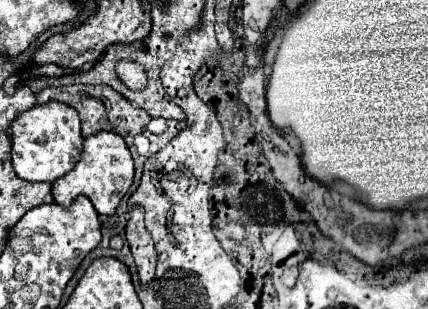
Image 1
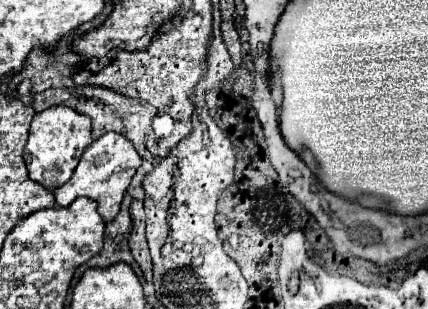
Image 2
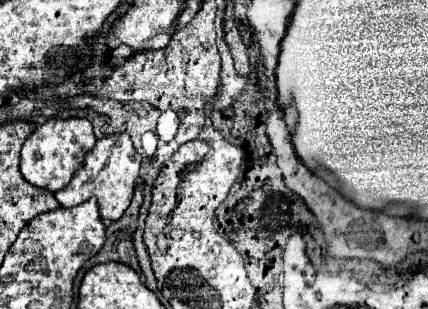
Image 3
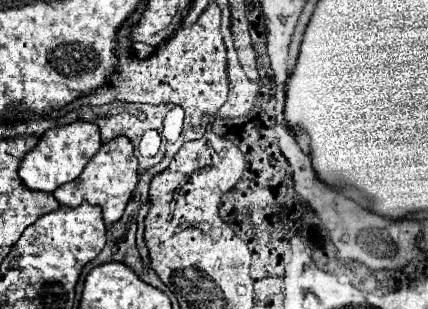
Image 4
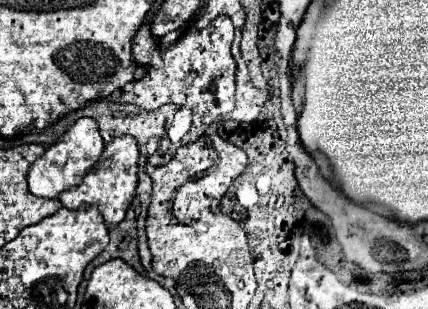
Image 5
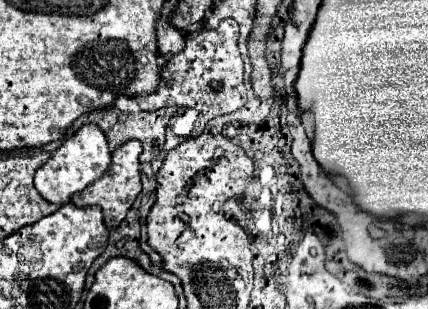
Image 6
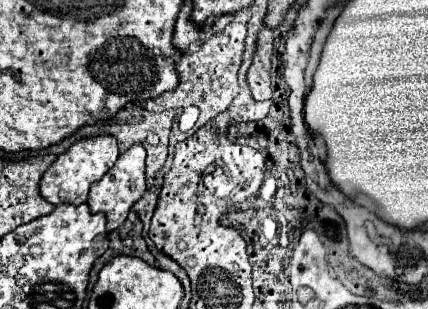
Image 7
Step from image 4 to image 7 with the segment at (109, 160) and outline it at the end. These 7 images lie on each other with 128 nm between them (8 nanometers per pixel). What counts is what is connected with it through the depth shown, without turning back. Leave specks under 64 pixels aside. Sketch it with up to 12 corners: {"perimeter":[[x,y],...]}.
{"perimeter":[[130,146],[90,188],[108,230],[126,220],[146,192],[144,148]]}

